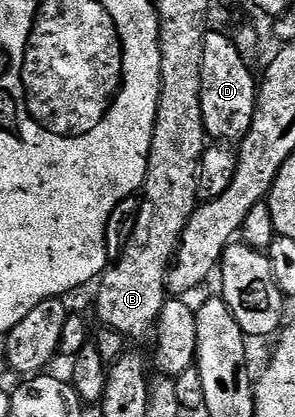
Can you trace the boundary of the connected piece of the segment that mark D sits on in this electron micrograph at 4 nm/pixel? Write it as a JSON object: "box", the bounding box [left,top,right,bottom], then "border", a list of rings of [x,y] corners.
{"box":[201,29,256,145],"border":[[[215,29],[208,30],[201,61],[201,113],[208,136],[227,145],[242,141],[253,121],[256,94],[256,76],[241,61],[232,36],[222,35]]]}

